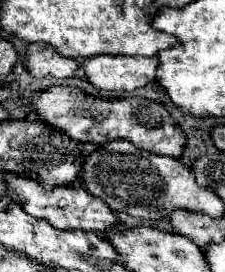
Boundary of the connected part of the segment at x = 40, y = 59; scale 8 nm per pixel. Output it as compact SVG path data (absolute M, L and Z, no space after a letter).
M32 43L26 55L28 55L28 71L34 77L72 77L80 69L80 61L60 55L48 43Z

